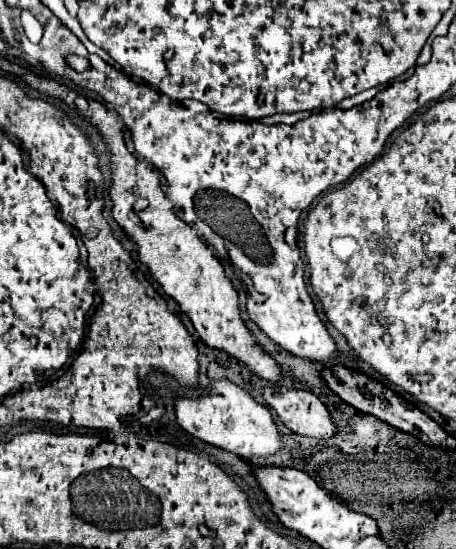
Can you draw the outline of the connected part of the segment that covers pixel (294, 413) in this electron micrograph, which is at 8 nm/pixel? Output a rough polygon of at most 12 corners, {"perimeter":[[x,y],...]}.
{"perimeter":[[268,386],[264,400],[294,434],[332,438],[312,392]]}

